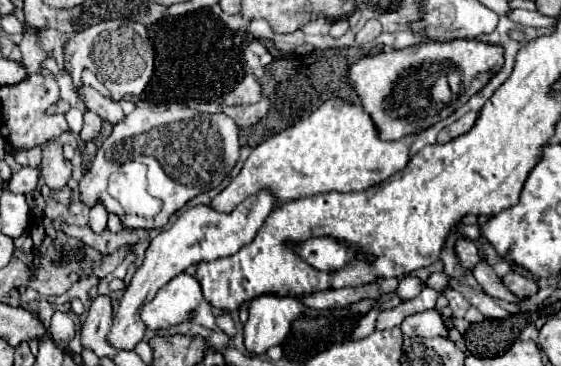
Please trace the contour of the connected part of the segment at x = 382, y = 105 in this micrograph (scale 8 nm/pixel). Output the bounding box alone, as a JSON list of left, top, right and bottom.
[349,40,505,140]

